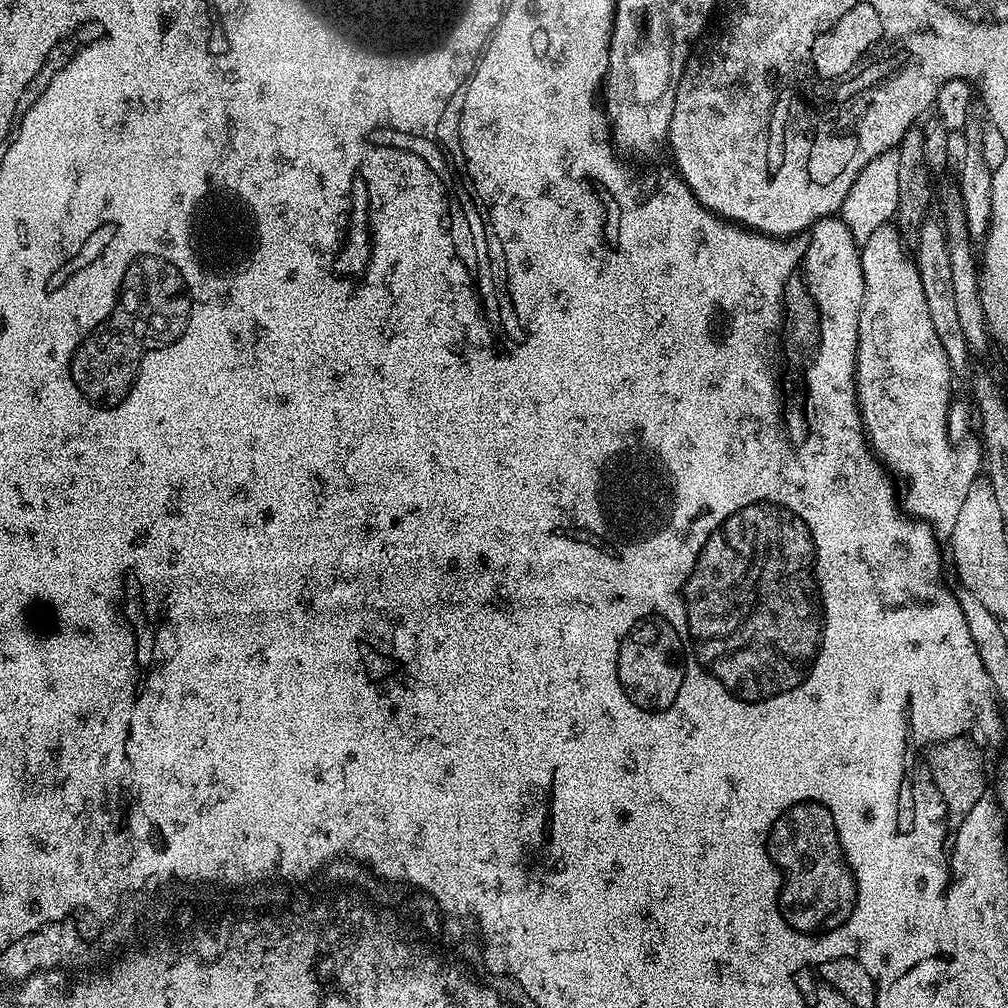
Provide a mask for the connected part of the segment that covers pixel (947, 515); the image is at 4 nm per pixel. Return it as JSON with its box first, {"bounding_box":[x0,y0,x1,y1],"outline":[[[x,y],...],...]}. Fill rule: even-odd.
{"bounding_box":[856,222,982,538],"outline":[[[889,222],[878,226],[870,238],[862,241],[860,248],[860,261],[862,262],[862,278],[864,279],[864,301],[862,310],[858,318],[858,346],[856,347],[856,402],[860,405],[860,421],[864,424],[864,434],[868,441],[868,447],[872,449],[877,461],[893,477],[904,479],[904,488],[902,484],[902,508],[907,515],[923,520],[924,523],[932,527],[937,537],[948,538],[954,530],[954,522],[958,519],[958,510],[961,509],[962,502],[965,501],[966,494],[969,493],[970,484],[979,477],[982,472],[982,448],[979,443],[969,442],[954,446],[953,441],[949,439],[947,430],[948,408],[954,401],[952,394],[952,381],[954,375],[951,372],[950,362],[947,361],[946,351],[938,340],[937,331],[934,330],[933,323],[930,320],[929,307],[926,306],[926,297],[922,290],[922,280],[919,277],[919,270],[916,269],[916,261],[910,255],[900,232],[896,229],[895,223]]]}

